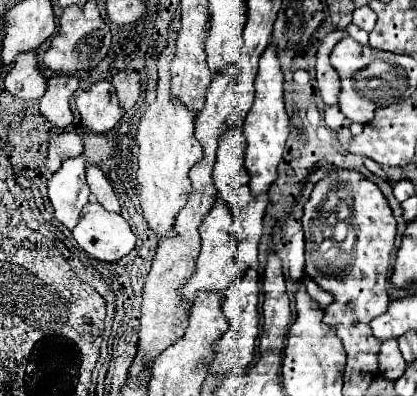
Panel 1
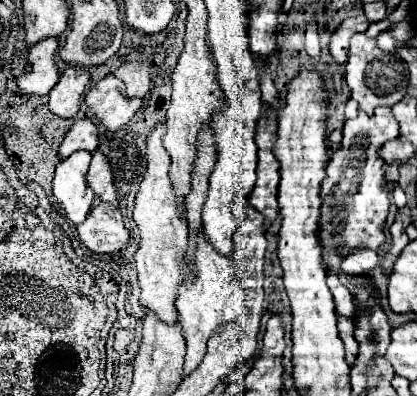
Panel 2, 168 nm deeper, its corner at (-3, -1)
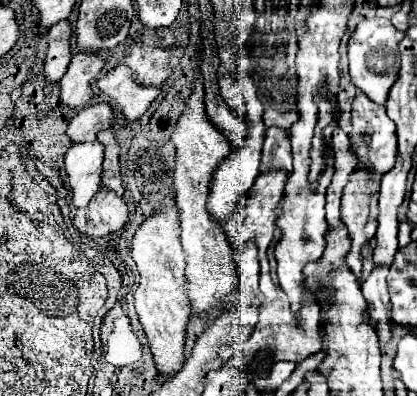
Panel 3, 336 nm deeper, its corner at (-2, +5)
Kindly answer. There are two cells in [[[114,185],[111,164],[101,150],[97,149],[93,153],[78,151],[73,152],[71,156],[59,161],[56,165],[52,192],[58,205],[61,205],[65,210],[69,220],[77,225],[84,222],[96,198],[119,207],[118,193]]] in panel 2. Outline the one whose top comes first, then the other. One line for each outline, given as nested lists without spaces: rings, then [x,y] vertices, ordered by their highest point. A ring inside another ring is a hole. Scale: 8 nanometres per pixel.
[[[97,149],[92,153],[86,179],[96,198],[119,207],[111,164],[101,150]]]
[[[73,152],[55,168],[52,192],[74,225],[84,222],[96,199],[86,179],[91,158],[91,152]]]

